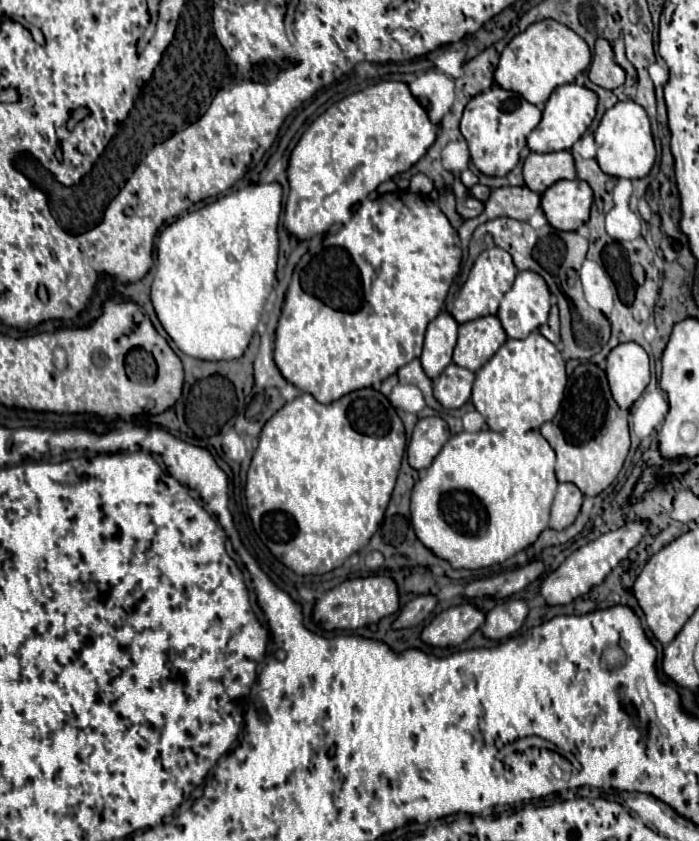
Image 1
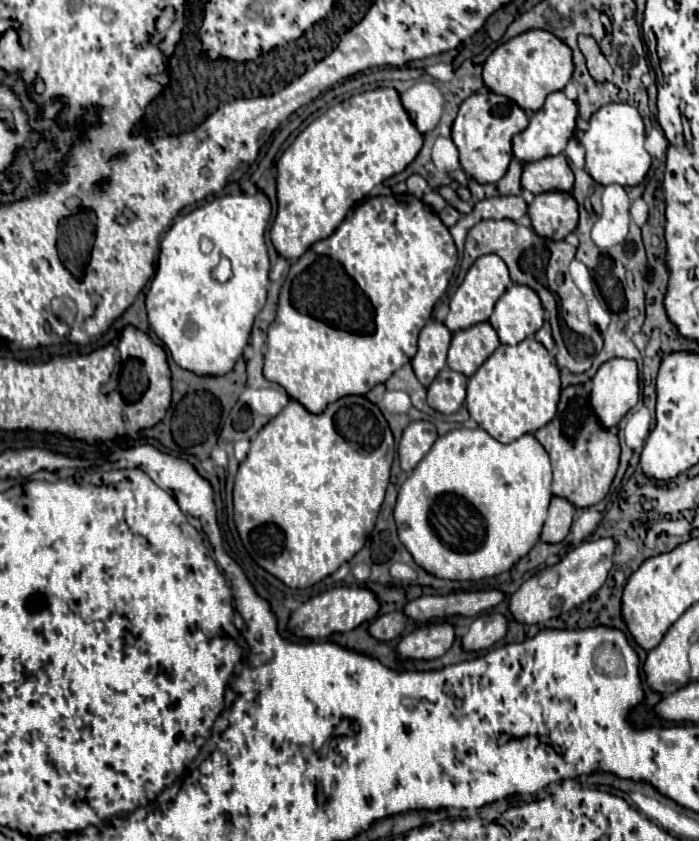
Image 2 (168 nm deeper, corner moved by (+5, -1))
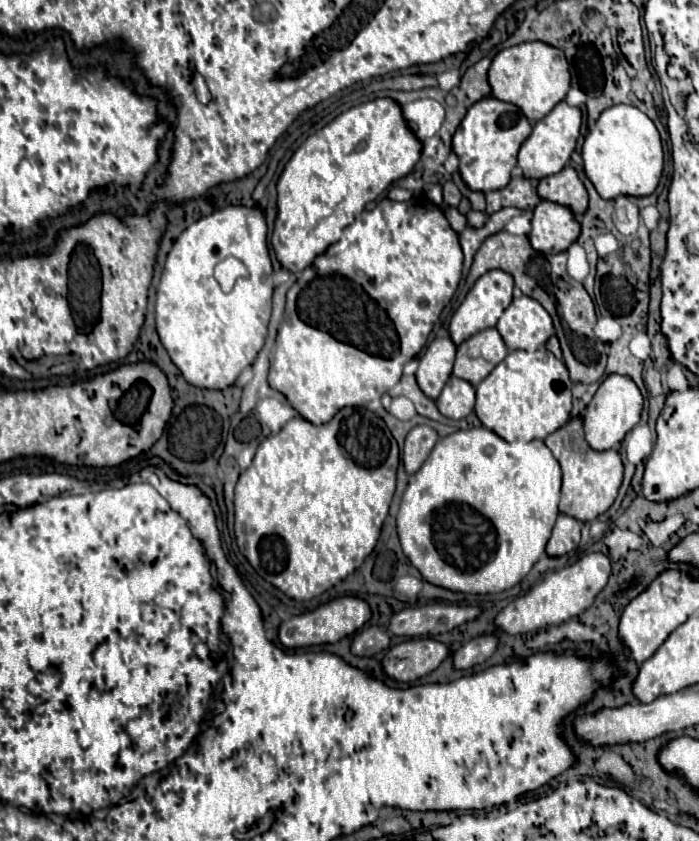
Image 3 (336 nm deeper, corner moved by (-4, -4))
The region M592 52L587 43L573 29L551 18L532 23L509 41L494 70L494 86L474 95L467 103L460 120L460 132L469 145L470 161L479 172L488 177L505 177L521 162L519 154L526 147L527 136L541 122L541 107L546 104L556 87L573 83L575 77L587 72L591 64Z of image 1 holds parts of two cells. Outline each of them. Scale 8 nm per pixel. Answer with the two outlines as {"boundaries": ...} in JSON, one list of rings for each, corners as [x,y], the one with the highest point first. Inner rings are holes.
{"boundaries":[[[[551,18],[542,19],[519,32],[504,47],[494,70],[494,82],[501,89],[514,91],[529,103],[543,107],[556,87],[573,83],[575,77],[587,72],[592,52],[573,29]]],[[[494,84],[488,90],[474,95],[462,115],[460,132],[469,145],[470,161],[483,175],[505,177],[521,162],[519,154],[526,147],[529,133],[541,122],[542,110],[518,93]]]]}

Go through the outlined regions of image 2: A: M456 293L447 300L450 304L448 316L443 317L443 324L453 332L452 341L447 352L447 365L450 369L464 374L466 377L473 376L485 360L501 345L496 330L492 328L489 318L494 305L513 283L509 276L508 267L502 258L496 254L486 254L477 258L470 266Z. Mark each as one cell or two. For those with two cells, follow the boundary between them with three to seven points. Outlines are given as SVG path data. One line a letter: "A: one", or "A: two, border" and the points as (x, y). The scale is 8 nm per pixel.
A: two, border (488, 321), (473, 323), (467, 327), (457, 329), (453, 333)

